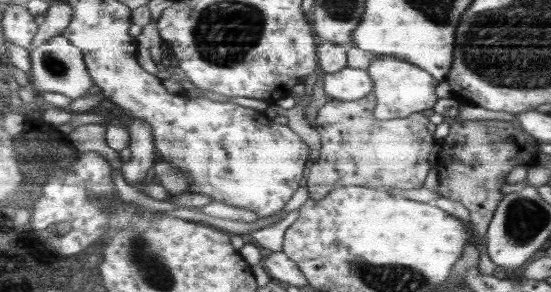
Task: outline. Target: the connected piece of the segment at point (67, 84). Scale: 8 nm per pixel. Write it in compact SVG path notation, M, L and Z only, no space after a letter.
M62 34L44 41L37 49L32 49L30 56L32 65L32 71L28 73L30 83L34 89L38 89L40 95L46 91L52 91L52 93L62 93L70 99L76 99L85 96L90 91L90 87L94 87L94 80L86 68L82 51Z

